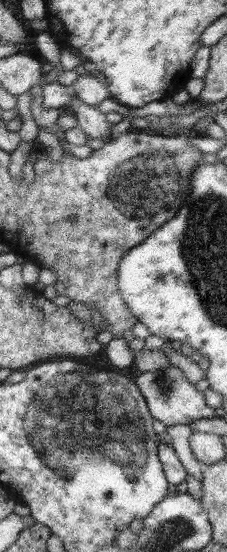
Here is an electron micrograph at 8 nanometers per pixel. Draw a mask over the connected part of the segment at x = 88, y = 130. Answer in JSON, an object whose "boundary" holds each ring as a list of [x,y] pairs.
{"boundary":[[[74,93],[70,97],[66,112],[72,114],[81,131],[90,139],[101,139],[103,143],[111,140],[110,128],[114,123],[108,123],[105,114],[96,108],[85,106]]]}

